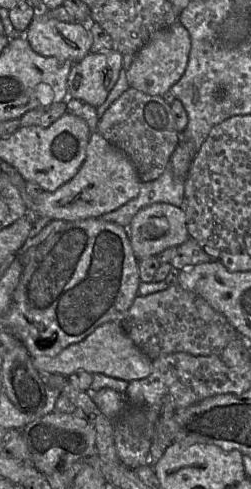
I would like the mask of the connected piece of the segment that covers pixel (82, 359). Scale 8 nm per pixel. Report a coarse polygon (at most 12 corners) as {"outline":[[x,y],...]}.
{"outline":[[121,321],[103,323],[56,356],[32,358],[41,373],[144,379],[152,359]]}

